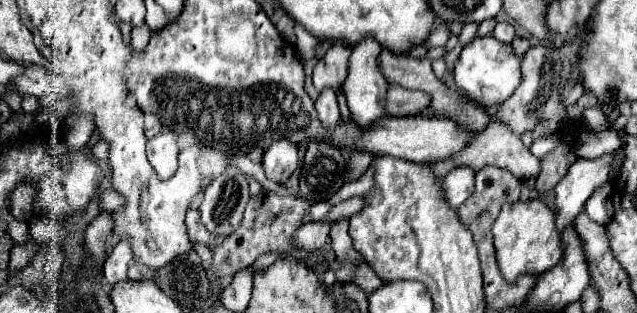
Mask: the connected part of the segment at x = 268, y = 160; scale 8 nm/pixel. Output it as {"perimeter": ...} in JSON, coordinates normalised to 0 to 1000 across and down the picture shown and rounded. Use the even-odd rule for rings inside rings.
{"perimeter":[[[429,454],[413,498],[413,537],[419,569],[438,588],[447,588],[447,575],[463,550],[466,524],[466,466],[460,454]]]}

